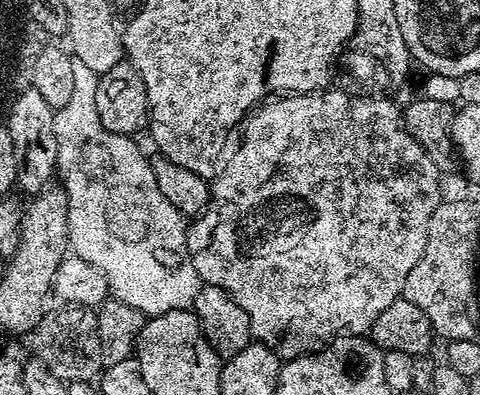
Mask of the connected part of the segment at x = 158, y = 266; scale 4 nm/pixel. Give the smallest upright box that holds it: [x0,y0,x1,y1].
[53,58,202,318]

